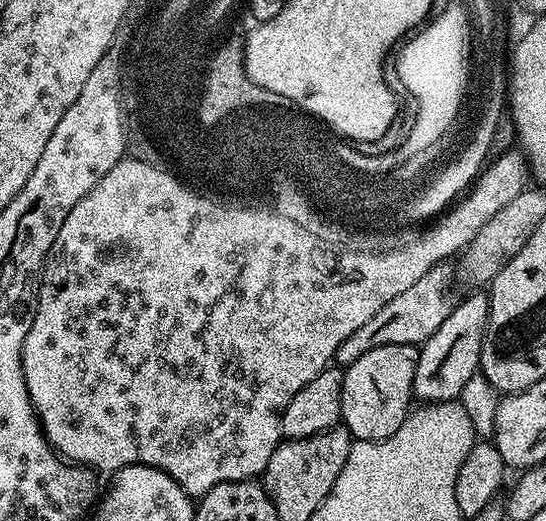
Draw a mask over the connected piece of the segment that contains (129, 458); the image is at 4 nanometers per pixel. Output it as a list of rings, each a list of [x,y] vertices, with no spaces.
[[[516,149],[514,150],[509,150],[506,154],[499,155],[493,163],[490,161],[477,175],[473,184],[469,186],[464,197],[452,208],[446,209],[432,224],[426,225],[424,228],[399,228],[401,230],[395,231],[394,234],[364,234],[361,230],[348,230],[347,227],[340,226],[337,222],[328,222],[324,216],[295,220],[293,218],[281,218],[278,214],[272,214],[268,219],[258,218],[252,214],[231,212],[212,202],[208,196],[198,192],[192,185],[186,184],[176,173],[170,172],[168,169],[161,166],[152,166],[150,163],[141,162],[139,159],[130,156],[122,158],[120,162],[113,165],[111,172],[107,172],[102,178],[97,179],[95,188],[91,188],[91,192],[87,192],[87,196],[83,196],[83,200],[79,200],[79,204],[75,204],[75,208],[71,208],[71,212],[67,212],[67,220],[63,220],[63,228],[59,228],[59,236],[55,236],[55,244],[49,249],[49,255],[45,258],[45,265],[41,268],[41,288],[37,291],[37,304],[33,311],[31,332],[27,332],[27,340],[23,344],[23,352],[21,353],[23,376],[27,384],[27,392],[31,396],[33,410],[37,414],[38,422],[41,424],[41,433],[45,435],[45,439],[49,441],[49,445],[57,451],[58,455],[70,464],[92,468],[97,472],[100,472],[100,470],[116,472],[124,468],[124,466],[154,466],[162,470],[167,476],[175,479],[191,496],[205,494],[211,488],[215,488],[215,484],[243,482],[264,475],[267,468],[267,460],[271,460],[271,452],[275,452],[275,448],[283,440],[281,417],[287,408],[287,404],[291,404],[293,397],[304,386],[311,384],[311,380],[315,380],[315,376],[319,376],[319,372],[326,370],[330,363],[332,363],[329,361],[336,356],[337,349],[352,334],[356,335],[365,326],[372,323],[375,312],[379,312],[379,308],[383,308],[383,304],[387,304],[391,300],[395,300],[395,296],[400,296],[403,292],[407,292],[407,288],[411,288],[411,284],[415,284],[415,280],[419,280],[419,276],[423,276],[431,267],[444,263],[446,261],[444,258],[449,257],[456,250],[457,253],[464,251],[469,241],[476,236],[479,228],[483,228],[483,224],[487,224],[487,220],[491,220],[491,216],[495,216],[495,212],[507,208],[507,204],[511,204],[511,200],[515,200],[515,196],[519,196],[519,192],[526,189],[525,170],[527,171],[527,162]]]

